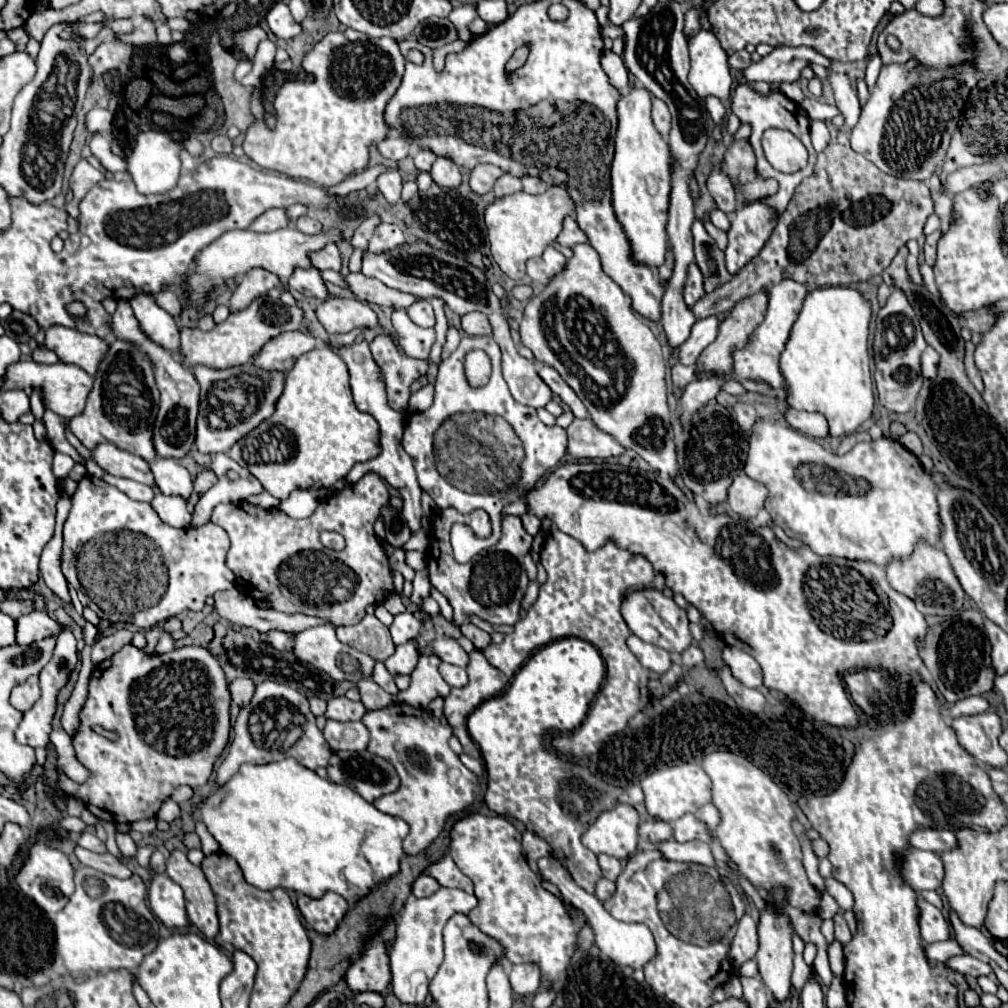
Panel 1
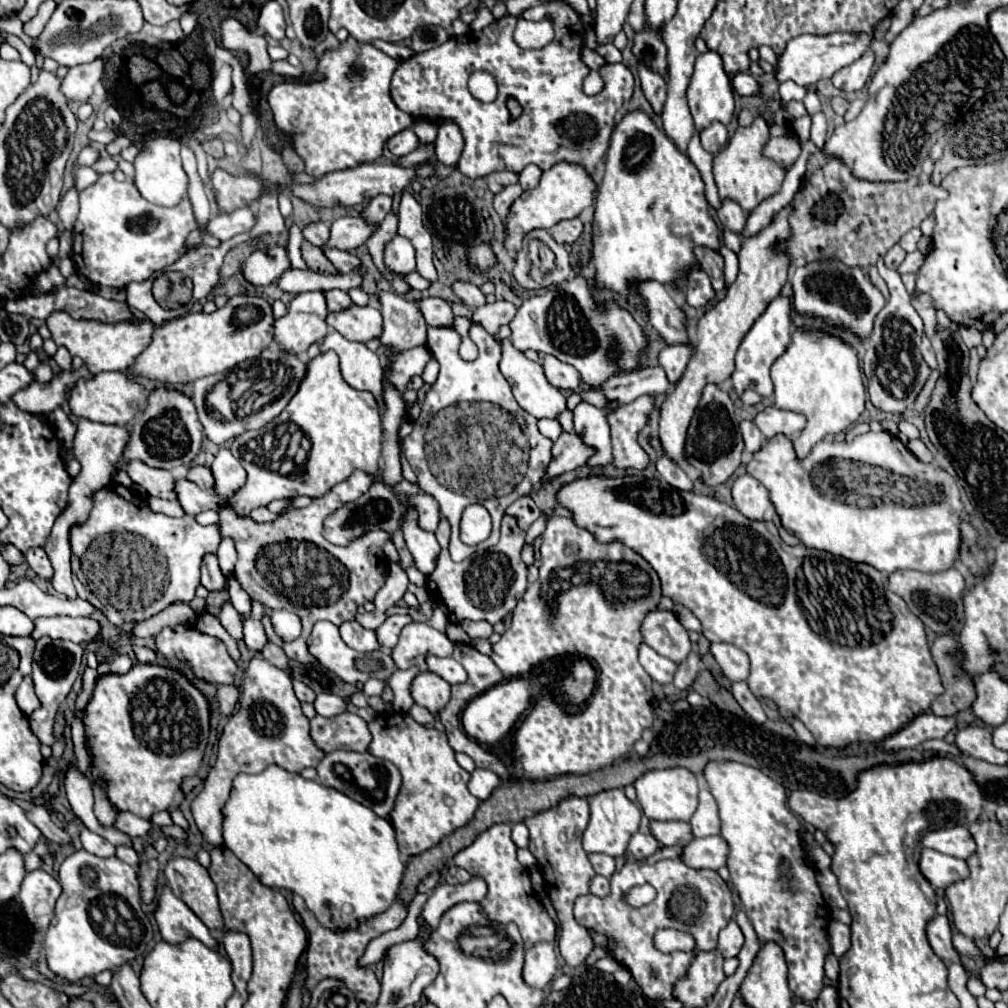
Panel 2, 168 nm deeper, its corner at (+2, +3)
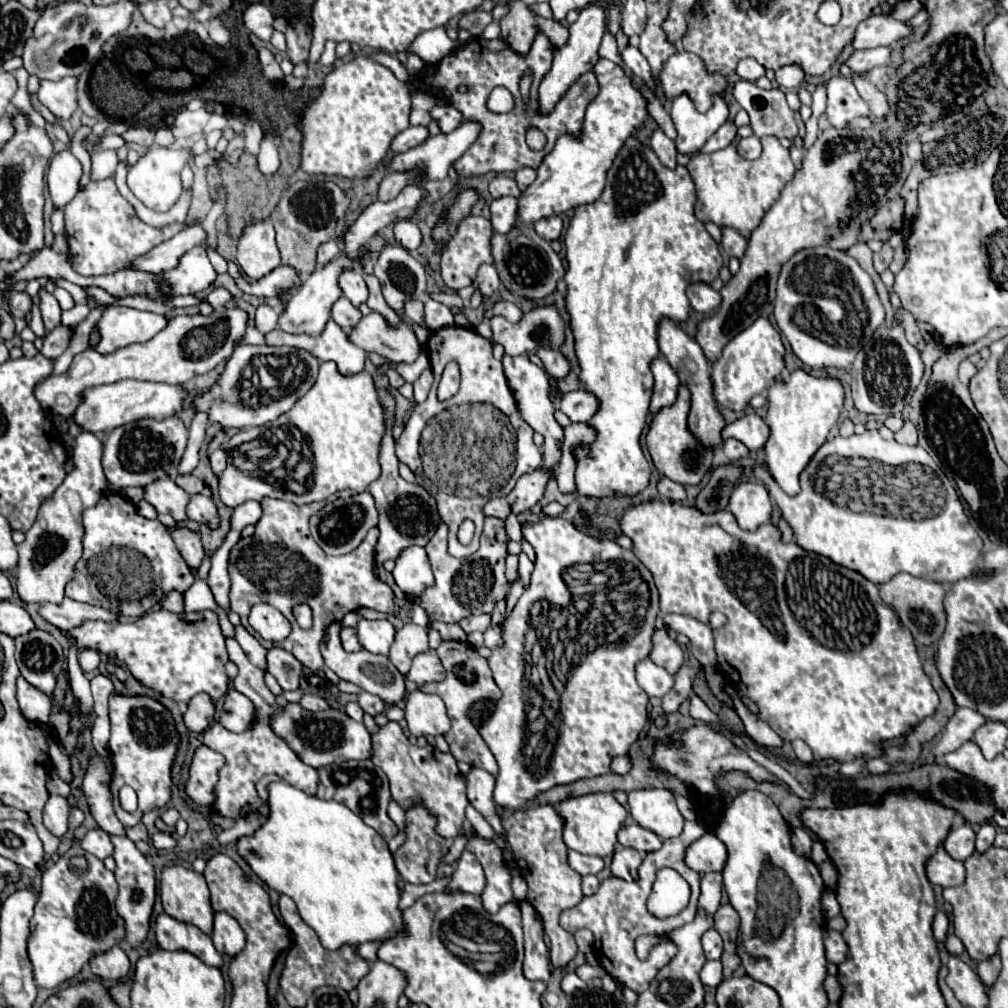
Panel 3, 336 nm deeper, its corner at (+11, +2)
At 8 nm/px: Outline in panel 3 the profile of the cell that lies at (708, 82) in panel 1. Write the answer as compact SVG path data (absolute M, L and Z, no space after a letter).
M682 94L672 100L670 116L678 130L678 152L692 154L700 150L706 144L706 140L728 120L728 106L720 94L714 94L712 108L708 112L698 112L690 96Z

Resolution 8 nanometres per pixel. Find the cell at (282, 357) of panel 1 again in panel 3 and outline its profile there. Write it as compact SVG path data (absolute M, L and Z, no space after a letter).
M340 254L338 258L334 258L326 268L316 270L300 288L296 294L290 296L290 300L284 306L284 312L278 318L278 326L284 332L290 334L308 334L308 336L318 336L326 322L330 320L330 308L332 304L342 296L342 290L338 286L338 274L342 272L342 268L354 268L354 260Z

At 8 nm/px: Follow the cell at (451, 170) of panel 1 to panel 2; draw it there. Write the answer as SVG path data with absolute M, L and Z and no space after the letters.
M447 119L439 125L439 135L435 139L435 157L443 165L457 165L463 151L463 135L455 121Z

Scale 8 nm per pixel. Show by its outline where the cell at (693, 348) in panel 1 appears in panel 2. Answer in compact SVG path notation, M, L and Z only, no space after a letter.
M691 345L665 347L665 349L659 353L659 365L665 369L667 379L669 379L671 385L675 385L675 383L681 379L683 371L685 371L689 359L691 359L691 353L693 353L693 347L691 347Z

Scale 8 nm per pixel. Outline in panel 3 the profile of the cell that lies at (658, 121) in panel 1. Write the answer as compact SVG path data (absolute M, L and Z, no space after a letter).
M628 46L628 48L622 52L622 58L624 58L626 66L636 74L636 78L640 78L644 84L648 84L648 82L652 80L650 64L648 64L648 60L640 54L640 50L638 50L638 48Z

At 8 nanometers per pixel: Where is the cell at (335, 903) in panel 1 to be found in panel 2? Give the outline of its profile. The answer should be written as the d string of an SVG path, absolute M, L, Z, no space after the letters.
M293 895L293 907L295 911L301 915L303 919L303 925L309 933L309 945L307 945L307 979L305 979L305 991L313 989L319 981L327 979L327 977L333 977L337 981L341 981L347 989L351 989L355 993L355 997L359 1001L365 1001L367 1005L373 1005L375 999L379 997L379 981L375 977L375 973L367 967L361 967L359 965L359 959L363 957L365 953L365 947L371 939L391 931L391 929L397 929L403 919L407 917L407 903L403 899L397 899L393 903L391 909L387 909L383 915L377 915L375 919L367 921L367 923L361 923L355 931L345 931L345 933L333 933L329 929L325 929L317 919L315 915L307 909L305 901L299 897L299 895Z

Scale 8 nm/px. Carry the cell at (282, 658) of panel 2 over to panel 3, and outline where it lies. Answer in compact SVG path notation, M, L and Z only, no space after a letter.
M270 648L266 654L268 672L278 680L278 684L284 688L284 692L298 690L298 680L302 672L302 664L286 650L282 648Z

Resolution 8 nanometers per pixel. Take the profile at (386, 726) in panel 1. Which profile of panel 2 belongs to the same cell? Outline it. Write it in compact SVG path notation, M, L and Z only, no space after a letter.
M383 713L369 723L373 741L369 753L391 761L403 777L395 811L391 813L397 831L397 843L403 857L419 855L435 847L443 837L465 827L479 807L479 799L467 789L469 773L455 761L447 735L437 729L425 729L405 713Z

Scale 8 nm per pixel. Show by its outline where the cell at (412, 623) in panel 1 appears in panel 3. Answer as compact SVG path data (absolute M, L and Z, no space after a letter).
M360 618L358 620L358 640L360 644L374 654L384 654L388 656L388 648L394 640L394 626L388 620L366 620Z

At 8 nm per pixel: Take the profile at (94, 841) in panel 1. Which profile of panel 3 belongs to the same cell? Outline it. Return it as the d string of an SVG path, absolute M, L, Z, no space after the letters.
M98 828L98 830L88 830L88 832L84 834L84 838L80 840L80 846L82 846L86 852L98 856L100 860L104 860L106 856L110 856L112 850L114 850L114 846L112 846L112 842L110 842L110 836L108 836L104 830L100 830L100 828Z

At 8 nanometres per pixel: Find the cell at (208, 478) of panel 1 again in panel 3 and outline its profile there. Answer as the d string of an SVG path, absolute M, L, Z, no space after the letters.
M180 474L180 476L176 476L176 484L182 488L182 490L186 490L188 494L198 494L198 492L202 492L202 488L204 488L204 482L200 480L200 478L196 478L196 476L192 476L192 474Z

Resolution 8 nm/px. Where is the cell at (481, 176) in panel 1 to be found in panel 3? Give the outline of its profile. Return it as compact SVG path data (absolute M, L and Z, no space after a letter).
M498 174L490 182L490 194L492 194L492 198L500 198L500 196L516 196L518 198L520 190L518 190L512 174Z

